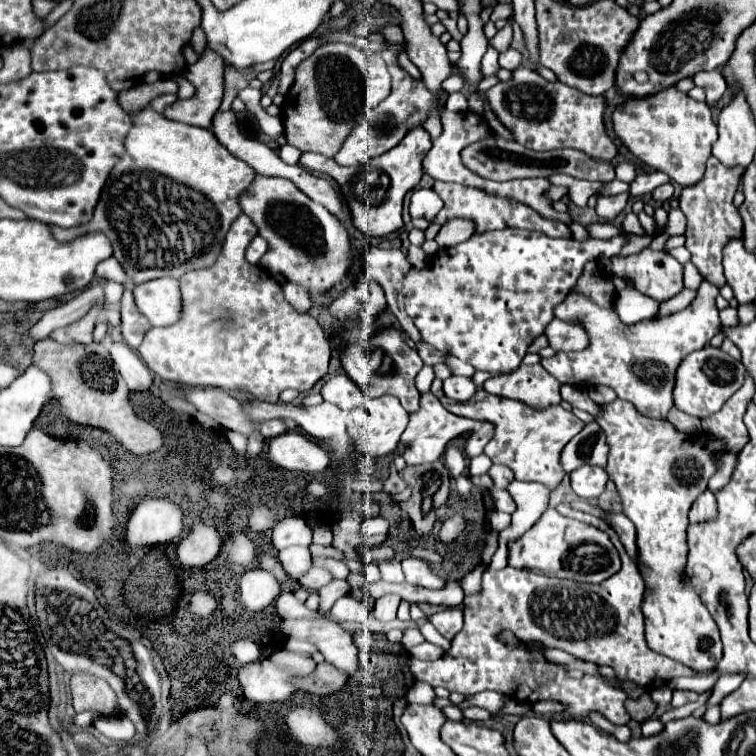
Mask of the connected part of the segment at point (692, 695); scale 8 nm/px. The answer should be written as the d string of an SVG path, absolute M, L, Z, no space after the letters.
M677 689L673 691L673 701L671 701L671 707L683 707L691 701L697 701L699 693L697 691L687 691L687 689Z

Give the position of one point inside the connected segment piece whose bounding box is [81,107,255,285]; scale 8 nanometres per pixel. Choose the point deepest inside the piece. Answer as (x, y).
(166, 208)

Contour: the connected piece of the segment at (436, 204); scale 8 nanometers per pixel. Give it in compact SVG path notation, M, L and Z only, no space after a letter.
M417 189L411 197L411 217L423 217L429 223L437 217L437 213L441 211L443 201L439 199L439 195L433 189Z

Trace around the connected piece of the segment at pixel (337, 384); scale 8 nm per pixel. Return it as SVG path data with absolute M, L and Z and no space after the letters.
M345 373L331 377L321 391L323 399L329 403L335 403L341 409L353 409L359 407L361 399L365 397L361 387L357 387L357 383L353 383Z

